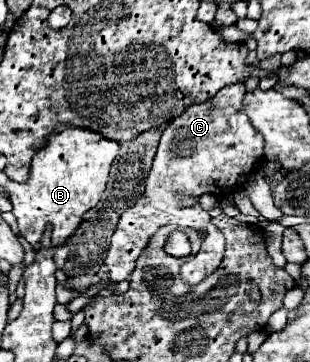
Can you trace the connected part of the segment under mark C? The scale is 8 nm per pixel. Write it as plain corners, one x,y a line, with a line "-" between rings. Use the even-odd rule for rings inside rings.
245,83
227,85
213,99
187,107
167,125
145,183
145,191
133,207
121,213
113,233
105,257
105,265
111,269
113,281
125,281
129,277
139,253
145,249
153,233
163,225
185,225
206,234
201,251
181,267
181,279
185,283
199,283
219,267
225,251
225,239
221,231
215,229
209,213
201,209
199,197
203,193
211,193
215,197
227,197
235,193
245,185
247,177
263,159
263,135
249,123
241,103
243,95
-
185,197
195,197
195,203
183,205
181,201

